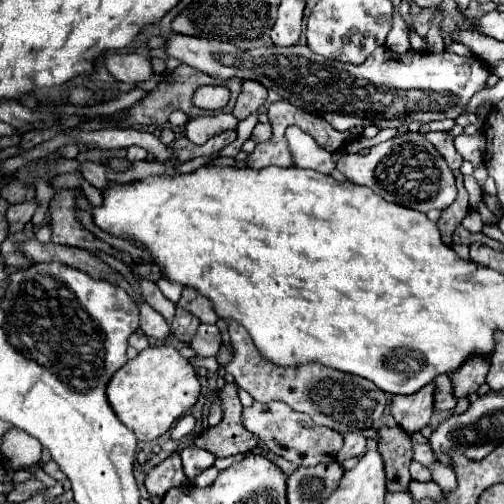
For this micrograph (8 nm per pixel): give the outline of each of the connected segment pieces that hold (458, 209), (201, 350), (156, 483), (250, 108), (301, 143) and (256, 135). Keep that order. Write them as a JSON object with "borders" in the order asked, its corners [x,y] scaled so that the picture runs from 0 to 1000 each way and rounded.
{"borders":[[[[909,343],[905,347],[905,367],[909,367],[909,391],[905,391],[905,403],[897,403],[897,411],[881,415],[877,419],[877,431],[869,435],[869,454],[877,462],[877,478],[897,490],[897,466],[905,458],[909,446],[917,446],[917,435],[929,427],[933,419],[933,403],[929,403],[929,379],[921,375],[921,363],[917,363],[917,347]]],[[[397,645],[389,665],[381,669],[381,677],[373,681],[373,688],[385,696],[389,708],[429,708],[440,688],[433,649],[429,645]]],[[[341,899],[337,907],[329,907],[317,923],[310,923],[310,927],[290,942],[290,970],[298,974],[298,982],[325,986],[337,966],[365,962],[369,954],[373,954],[373,950],[369,950],[369,942],[365,942],[357,903],[353,903],[353,899]]],[[[480,161],[480,181],[472,188],[460,224],[472,236],[488,236],[496,224],[508,224],[528,196],[532,196],[532,177],[516,161]]],[[[571,252],[567,256],[567,280],[575,292],[575,304],[583,312],[583,327],[587,331],[607,331],[607,335],[623,335],[631,343],[655,343],[667,327],[659,319],[659,308],[639,296],[623,272],[615,272],[611,264],[603,264],[591,252]]],[[[512,244],[504,252],[504,260],[500,260],[500,276],[508,284],[516,284],[516,280],[528,280],[536,272],[536,264],[540,264],[540,248],[536,244]]]]}

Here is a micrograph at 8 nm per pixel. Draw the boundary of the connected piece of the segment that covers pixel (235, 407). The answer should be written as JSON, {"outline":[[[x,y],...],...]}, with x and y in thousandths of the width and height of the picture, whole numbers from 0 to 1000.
{"outline":[[[448,760],[437,780],[437,796],[444,815],[440,835],[433,839],[433,847],[417,847],[397,867],[389,867],[385,883],[417,895],[425,907],[456,907],[508,887],[512,871],[500,867],[496,855],[488,855],[476,839],[480,804],[472,792],[468,760]]]}

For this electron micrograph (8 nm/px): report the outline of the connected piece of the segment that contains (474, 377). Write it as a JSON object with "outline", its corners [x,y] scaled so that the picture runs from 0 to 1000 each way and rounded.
{"outline":[[[937,704],[897,740],[897,760],[905,764],[905,788],[929,788],[964,756],[972,732],[968,704]]]}

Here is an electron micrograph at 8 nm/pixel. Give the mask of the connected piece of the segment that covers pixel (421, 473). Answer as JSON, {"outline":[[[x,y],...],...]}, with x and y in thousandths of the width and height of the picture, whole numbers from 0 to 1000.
{"outline":[[[817,915],[817,923],[813,923],[813,942],[817,942],[821,954],[853,954],[853,950],[857,950],[857,935],[853,935],[845,923],[829,919],[829,915]]]}

